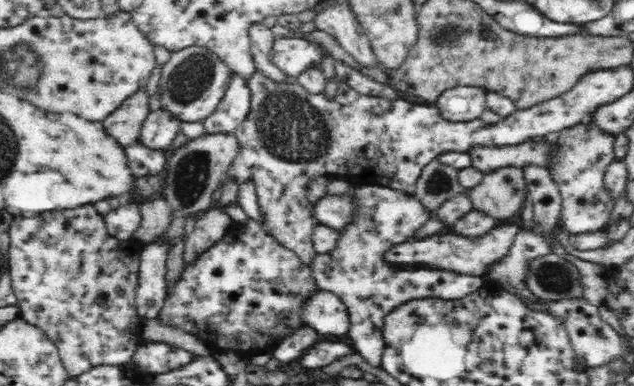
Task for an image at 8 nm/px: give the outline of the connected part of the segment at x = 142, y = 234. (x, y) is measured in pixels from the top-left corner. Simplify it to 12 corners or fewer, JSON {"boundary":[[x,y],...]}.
{"boundary":[[159,194],[140,205],[140,221],[131,238],[155,243],[170,220],[169,204]]}

